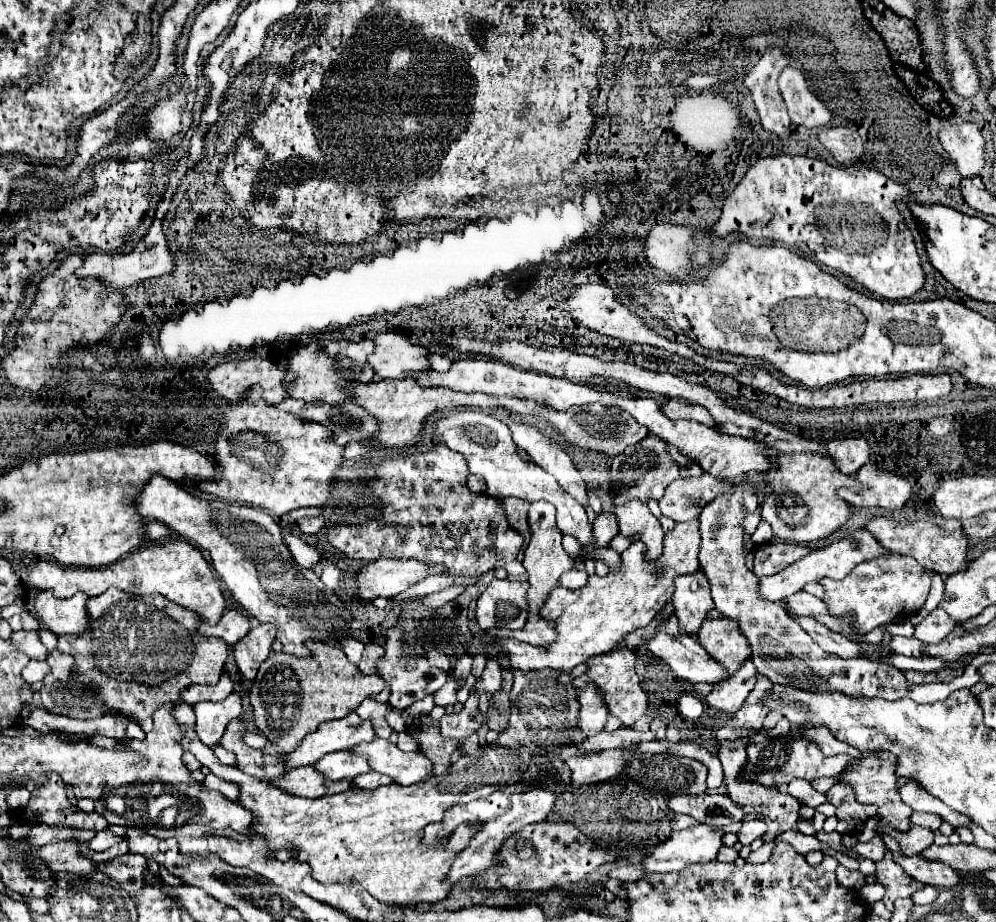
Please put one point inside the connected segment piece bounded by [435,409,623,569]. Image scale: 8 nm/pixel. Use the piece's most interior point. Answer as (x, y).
(485, 442)

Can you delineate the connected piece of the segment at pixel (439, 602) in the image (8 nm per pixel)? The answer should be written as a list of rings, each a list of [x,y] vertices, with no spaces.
[[[453,585],[453,587],[449,587],[449,589],[439,591],[439,593],[423,595],[423,597],[419,597],[417,601],[419,601],[421,605],[425,605],[427,609],[437,609],[437,607],[443,607],[447,601],[455,599],[455,597],[461,595],[461,593],[463,593],[463,587],[461,587],[461,585]]]

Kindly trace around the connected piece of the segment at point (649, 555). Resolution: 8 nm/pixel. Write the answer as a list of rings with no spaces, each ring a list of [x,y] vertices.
[[[629,499],[623,505],[613,505],[613,513],[619,521],[619,529],[623,535],[639,537],[641,543],[645,543],[645,561],[657,563],[663,553],[663,529],[657,517],[649,511],[645,501]]]

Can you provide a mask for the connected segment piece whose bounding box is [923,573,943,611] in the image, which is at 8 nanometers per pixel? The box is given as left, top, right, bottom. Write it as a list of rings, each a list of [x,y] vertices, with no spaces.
[[[933,573],[933,575],[931,575],[931,581],[933,581],[933,583],[931,583],[931,593],[929,593],[929,597],[927,597],[925,605],[923,605],[927,611],[937,609],[941,597],[943,597],[943,579],[941,579],[941,575]]]

